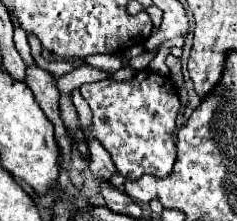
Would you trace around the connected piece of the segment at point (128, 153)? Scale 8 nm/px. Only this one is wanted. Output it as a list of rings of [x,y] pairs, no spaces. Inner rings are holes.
[[[143,69],[135,73],[131,81],[103,79],[97,83],[85,83],[79,91],[93,111],[93,135],[109,151],[117,171],[125,179],[139,179],[147,173],[167,177],[173,171],[177,161],[173,131],[181,101],[169,77]]]

